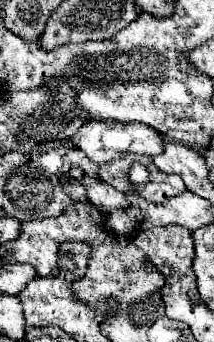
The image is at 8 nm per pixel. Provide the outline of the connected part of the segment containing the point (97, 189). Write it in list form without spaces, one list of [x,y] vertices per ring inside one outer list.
[[[70,171],[70,173],[74,175],[74,179],[82,179],[82,183],[86,183],[86,195],[90,203],[94,203],[98,211],[102,211],[104,215],[108,215],[116,207],[126,207],[124,195],[112,185],[104,181],[98,183],[98,179],[90,179],[88,175],[82,175],[82,171]]]

